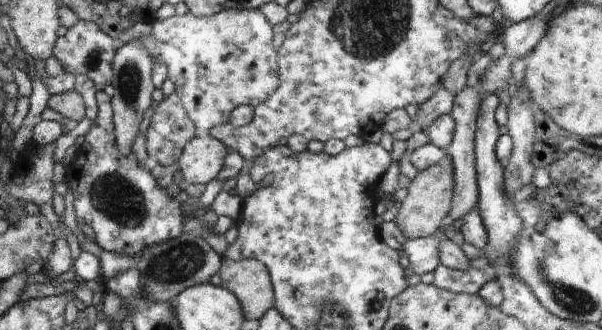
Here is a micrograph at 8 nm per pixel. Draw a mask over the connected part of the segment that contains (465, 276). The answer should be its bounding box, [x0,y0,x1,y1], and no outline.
[432,263,498,295]

